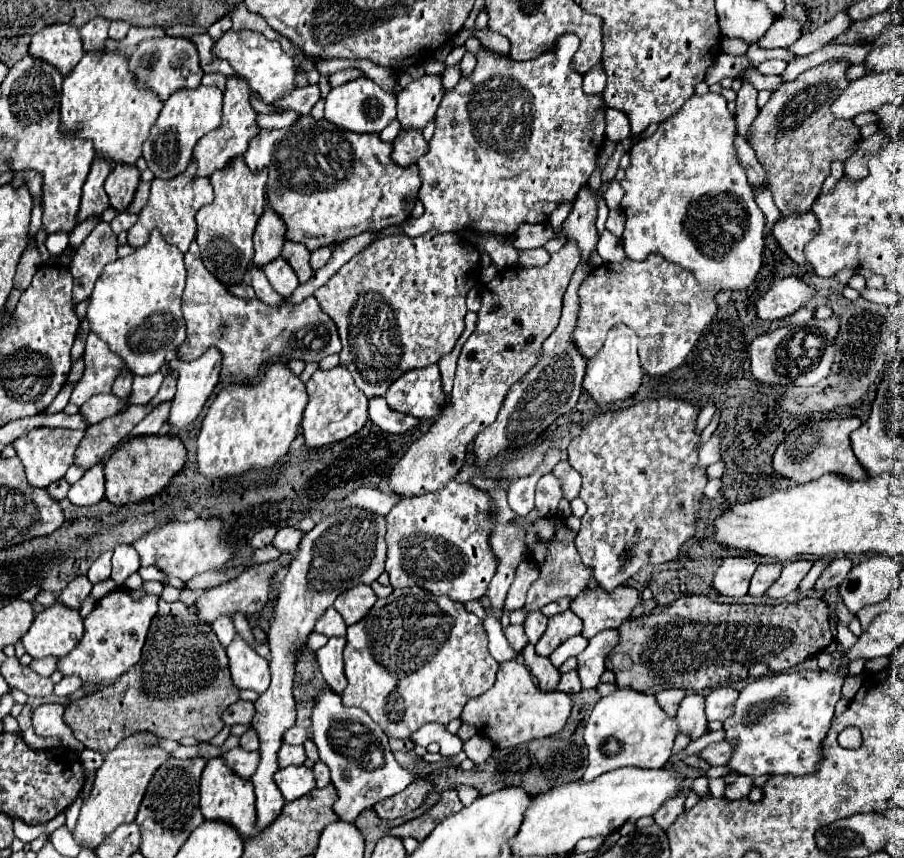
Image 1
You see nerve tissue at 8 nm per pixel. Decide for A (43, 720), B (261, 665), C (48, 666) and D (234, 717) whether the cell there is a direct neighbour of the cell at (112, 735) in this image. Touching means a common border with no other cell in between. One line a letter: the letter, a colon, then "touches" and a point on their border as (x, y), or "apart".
A: touches (71, 730)
B: touches (229, 671)
C: apart
D: touches (225, 710)

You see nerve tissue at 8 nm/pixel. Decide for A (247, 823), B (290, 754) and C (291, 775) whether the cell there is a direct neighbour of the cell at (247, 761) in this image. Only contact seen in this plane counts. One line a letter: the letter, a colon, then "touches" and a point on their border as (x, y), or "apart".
A: touches (231, 769)
B: apart
C: apart

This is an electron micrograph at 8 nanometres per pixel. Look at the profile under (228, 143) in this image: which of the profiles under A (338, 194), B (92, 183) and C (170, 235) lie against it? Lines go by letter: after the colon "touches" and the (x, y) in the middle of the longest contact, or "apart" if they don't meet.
A: touches (250, 141)
B: apart
C: touches (195, 171)

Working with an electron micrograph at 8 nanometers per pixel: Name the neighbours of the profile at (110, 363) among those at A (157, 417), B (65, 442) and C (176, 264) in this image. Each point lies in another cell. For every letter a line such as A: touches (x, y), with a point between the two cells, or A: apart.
A: apart
B: apart
C: touches (111, 348)

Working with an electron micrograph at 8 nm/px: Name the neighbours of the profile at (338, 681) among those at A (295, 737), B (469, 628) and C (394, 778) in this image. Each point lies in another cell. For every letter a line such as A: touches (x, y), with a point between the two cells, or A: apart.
A: apart
B: touches (344, 666)
C: touches (334, 691)

